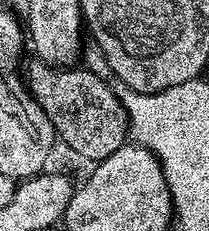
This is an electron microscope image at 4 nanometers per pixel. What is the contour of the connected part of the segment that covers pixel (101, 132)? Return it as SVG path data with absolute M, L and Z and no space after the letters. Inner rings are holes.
M36 59L30 61L23 69L26 85L43 107L58 140L95 162L111 155L115 148L113 133L123 135L129 130L129 116L118 92L111 90L100 74L91 72L87 67L56 67Z

